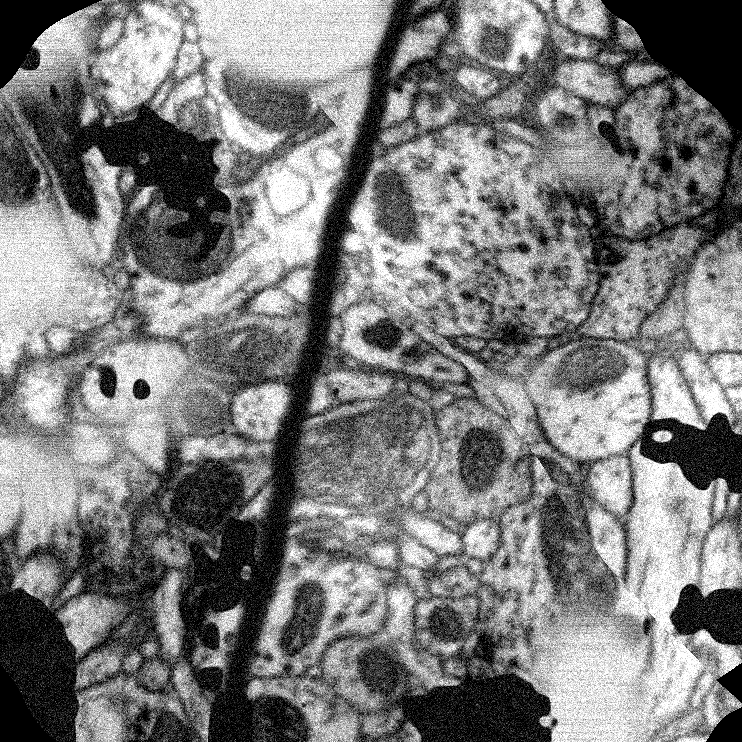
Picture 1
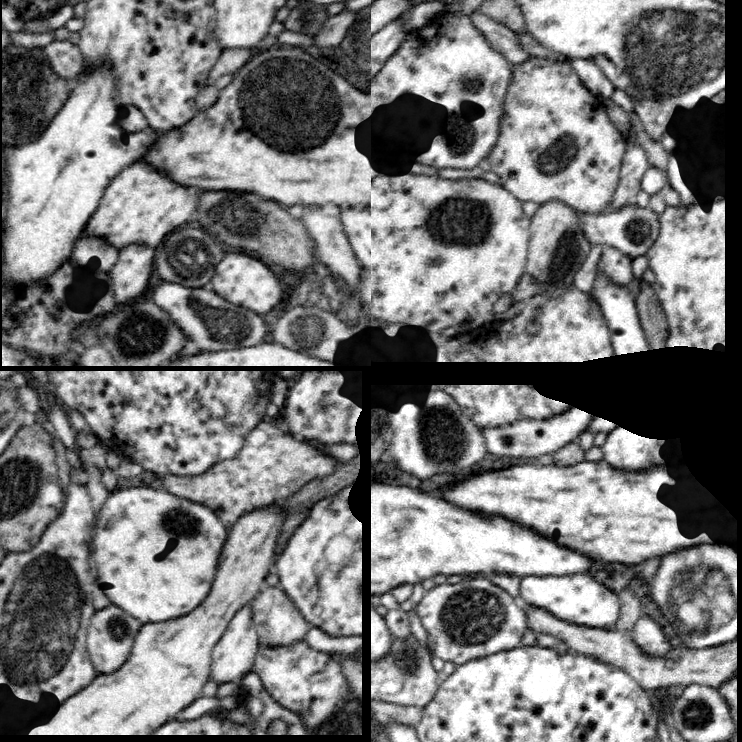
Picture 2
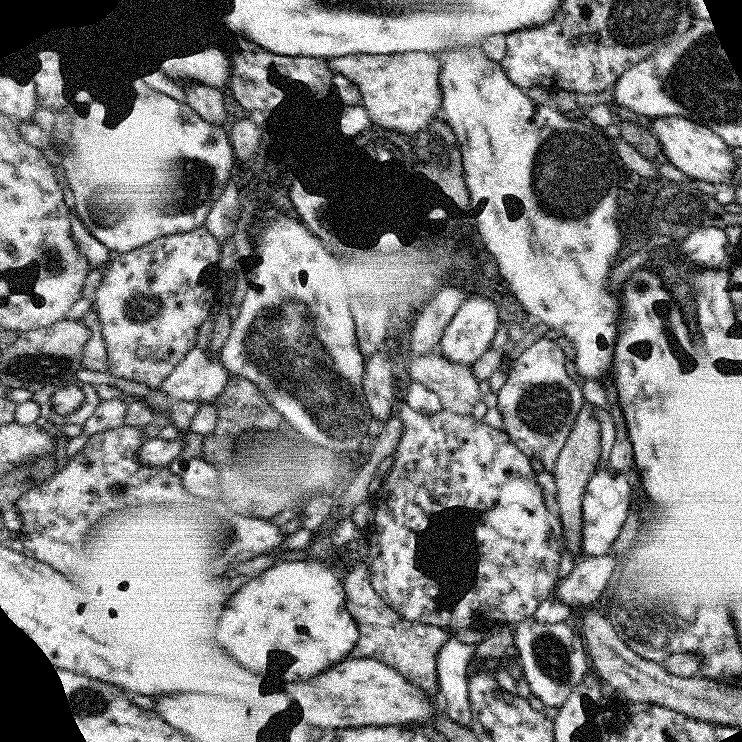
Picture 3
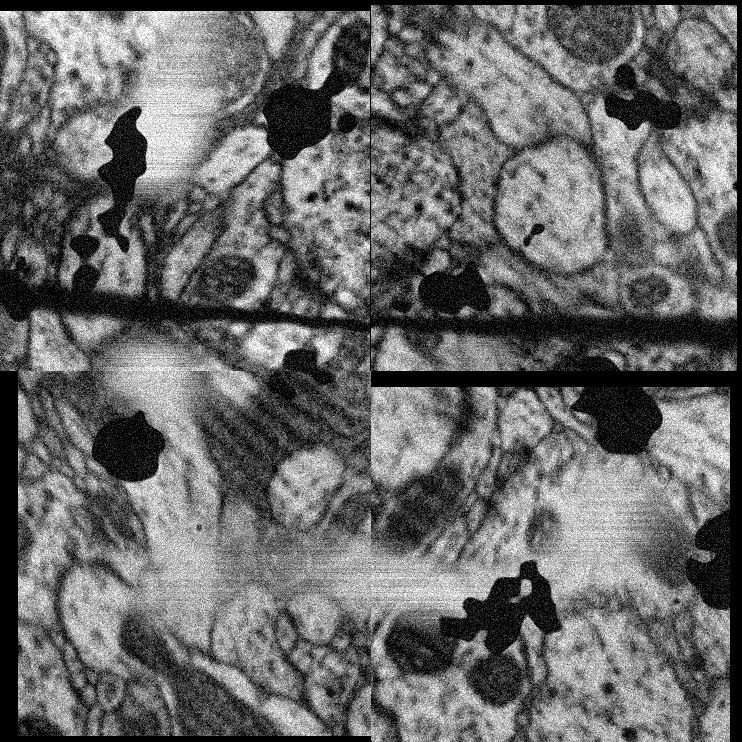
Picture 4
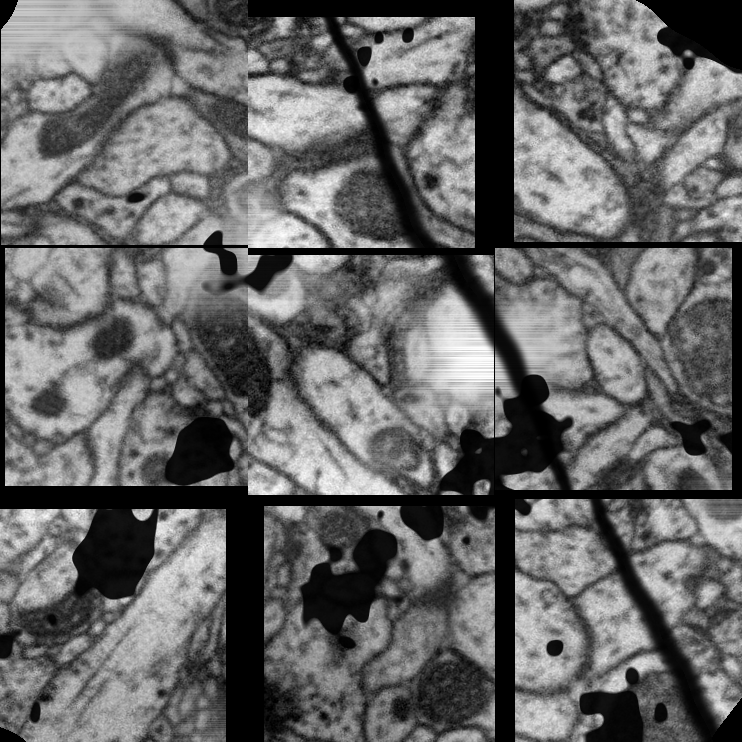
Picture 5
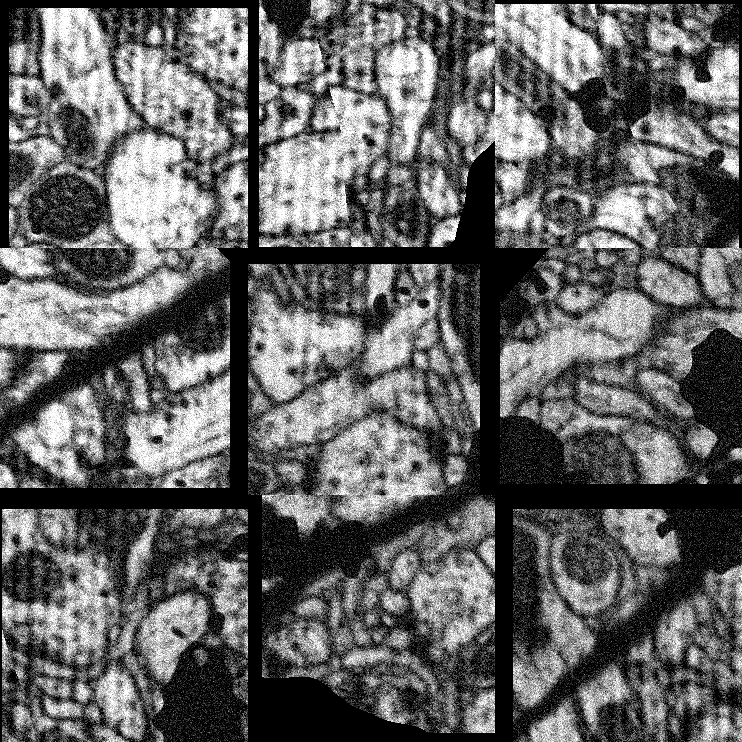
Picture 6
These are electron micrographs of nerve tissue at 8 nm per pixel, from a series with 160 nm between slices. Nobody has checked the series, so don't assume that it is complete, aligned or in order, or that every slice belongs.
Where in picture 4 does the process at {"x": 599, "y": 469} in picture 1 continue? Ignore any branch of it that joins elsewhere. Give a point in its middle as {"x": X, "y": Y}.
{"x": 657, "y": 296}

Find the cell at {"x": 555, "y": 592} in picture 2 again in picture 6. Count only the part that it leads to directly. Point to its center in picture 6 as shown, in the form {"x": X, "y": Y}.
{"x": 120, "y": 703}

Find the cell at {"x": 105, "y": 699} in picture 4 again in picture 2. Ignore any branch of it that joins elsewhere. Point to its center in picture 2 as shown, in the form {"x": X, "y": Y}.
{"x": 65, "y": 61}

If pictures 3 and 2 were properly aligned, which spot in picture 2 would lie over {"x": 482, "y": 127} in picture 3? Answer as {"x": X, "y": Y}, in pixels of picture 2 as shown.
{"x": 200, "y": 165}

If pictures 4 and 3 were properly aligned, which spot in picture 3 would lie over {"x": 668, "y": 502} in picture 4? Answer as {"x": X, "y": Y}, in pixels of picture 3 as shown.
{"x": 15, "y": 397}

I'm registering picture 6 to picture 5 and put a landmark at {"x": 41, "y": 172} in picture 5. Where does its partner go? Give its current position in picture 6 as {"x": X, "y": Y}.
{"x": 630, "y": 341}

